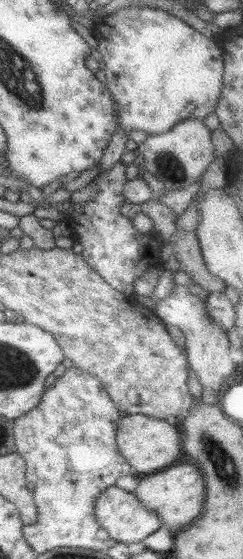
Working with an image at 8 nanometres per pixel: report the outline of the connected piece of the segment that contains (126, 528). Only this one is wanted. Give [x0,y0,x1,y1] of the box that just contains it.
[95,485,163,543]

